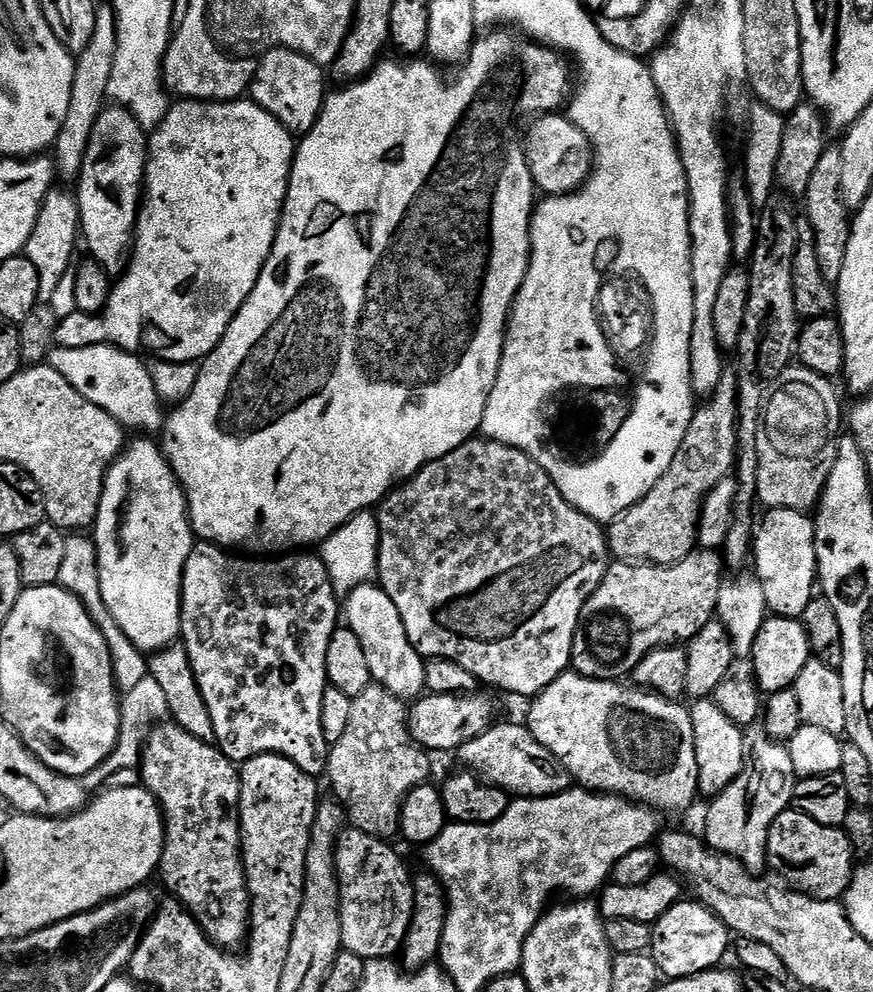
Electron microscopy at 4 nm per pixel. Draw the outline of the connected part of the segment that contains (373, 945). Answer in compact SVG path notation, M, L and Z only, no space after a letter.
M349 827L336 837L336 877L340 883L340 921L343 951L353 952L365 962L392 958L403 949L406 930L414 914L413 873L408 873L404 860L391 843L374 838L362 830Z

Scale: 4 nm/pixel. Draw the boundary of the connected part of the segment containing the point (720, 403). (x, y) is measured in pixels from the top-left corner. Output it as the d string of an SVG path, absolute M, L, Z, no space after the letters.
M725 374L718 382L715 392L707 397L692 413L692 421L686 430L686 438L682 438L682 446L678 446L678 454L674 454L674 462L662 478L634 506L630 506L622 514L618 514L607 525L608 551L617 561L639 562L641 564L677 564L682 558L697 551L698 541L696 531L700 525L700 506L703 504L708 492L722 478L732 476L736 463L736 377Z

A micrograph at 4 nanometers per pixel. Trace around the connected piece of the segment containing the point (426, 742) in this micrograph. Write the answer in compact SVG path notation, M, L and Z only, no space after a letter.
M477 690L458 696L454 694L421 695L408 709L409 734L421 748L429 753L455 753L463 744L470 742L470 738L478 738L478 734L491 728L497 719L495 702L490 697L483 696L482 692Z

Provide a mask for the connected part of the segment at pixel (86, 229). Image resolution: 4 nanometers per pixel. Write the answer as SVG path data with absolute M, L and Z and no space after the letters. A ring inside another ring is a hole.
M119 106L105 107L104 112L94 122L94 134L86 146L82 170L78 177L80 189L75 189L74 199L80 208L80 231L82 244L88 247L87 255L104 267L109 274L123 273L128 266L130 253L136 234L136 218L140 214L142 193L144 190L144 171L148 165L149 133L130 114L127 108Z

